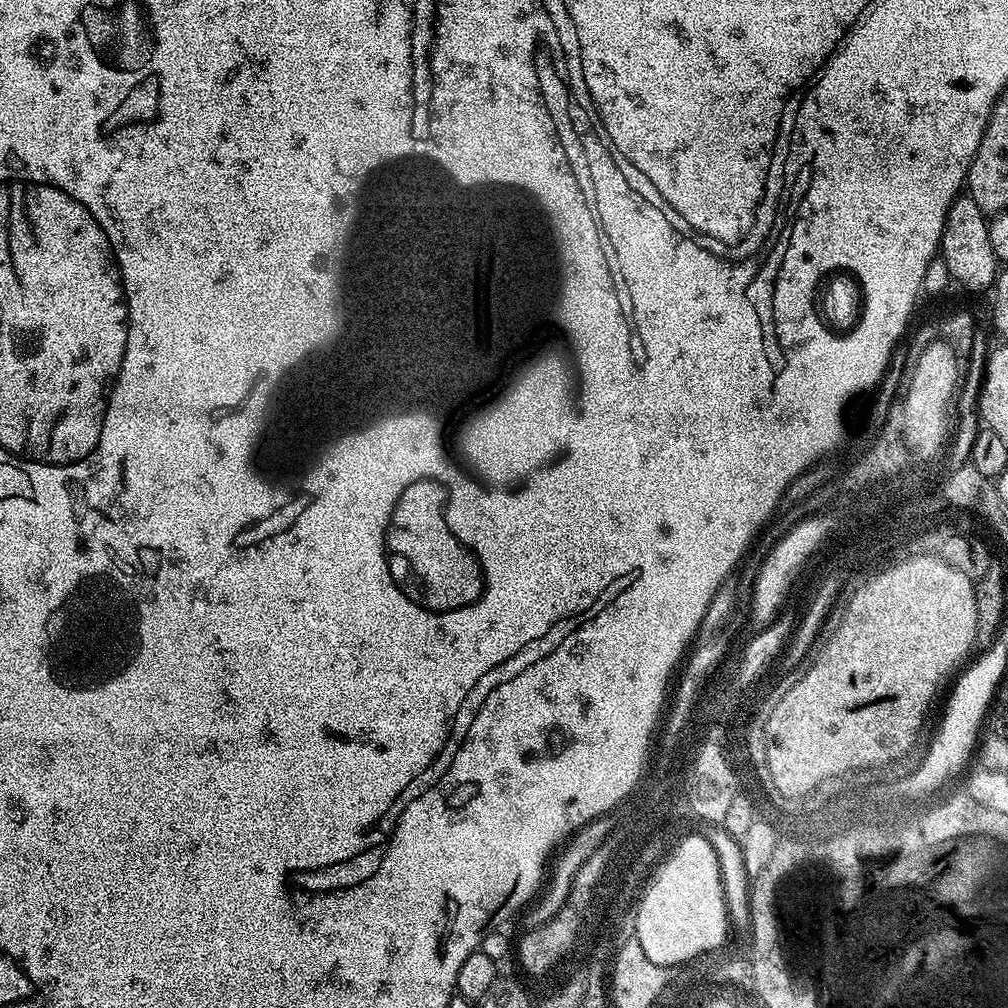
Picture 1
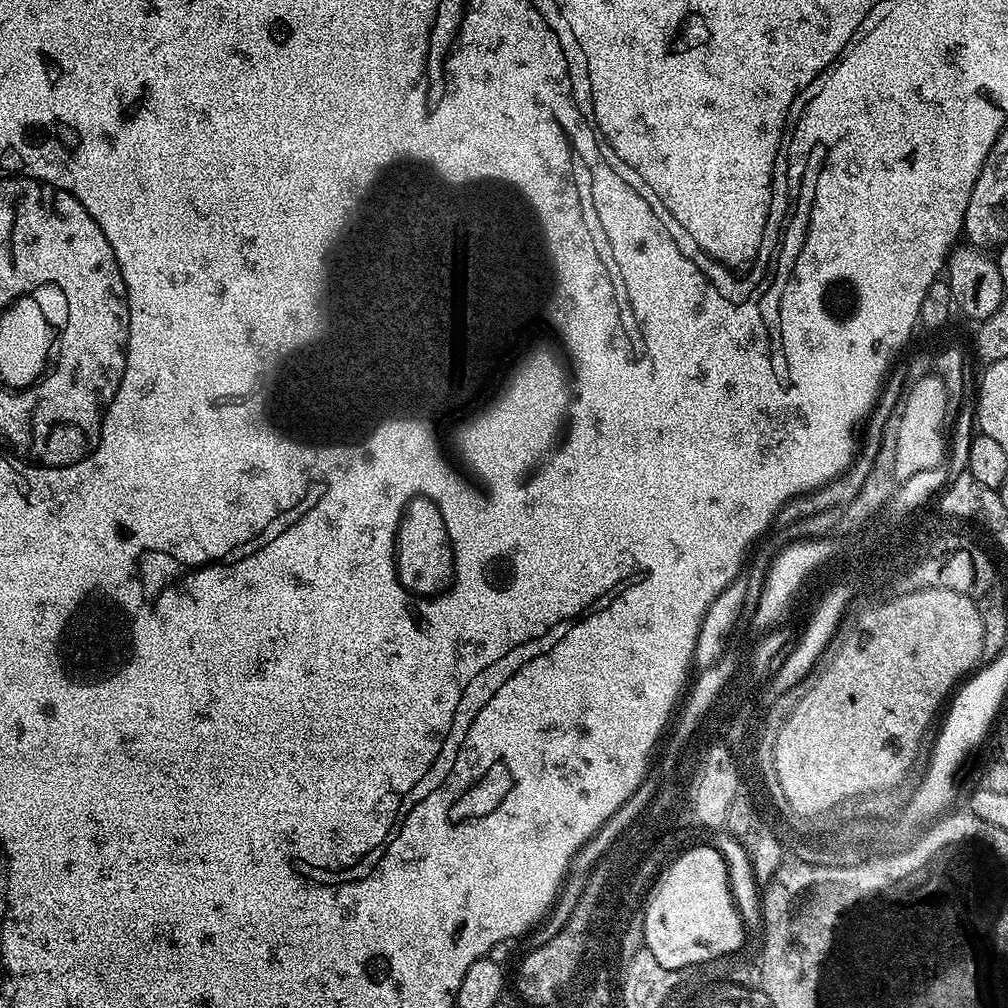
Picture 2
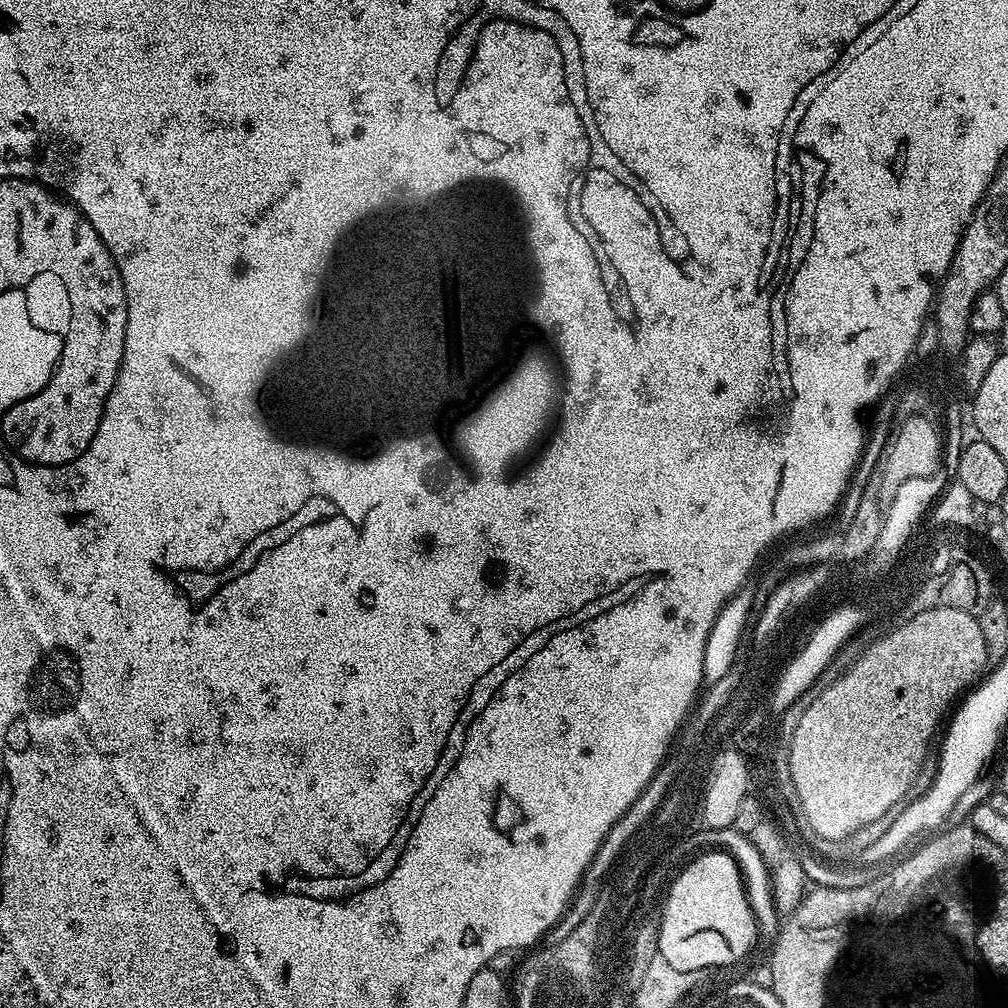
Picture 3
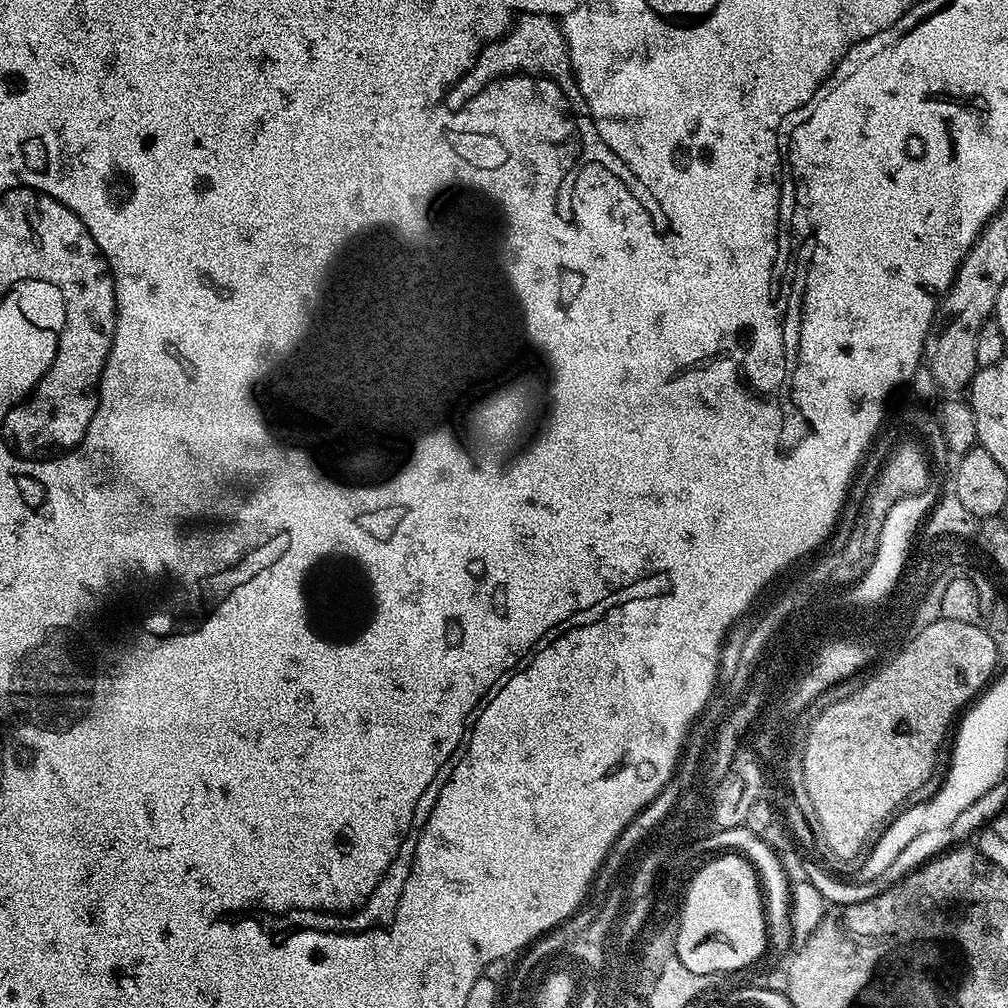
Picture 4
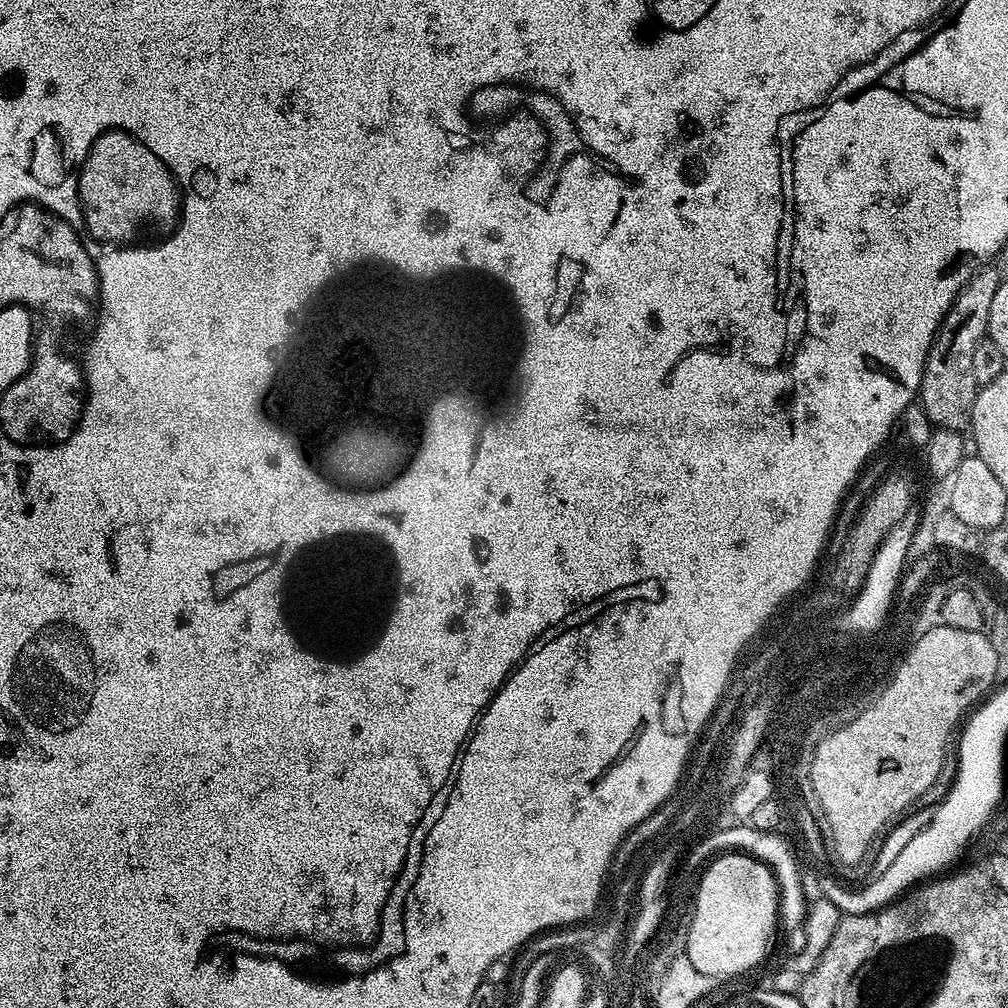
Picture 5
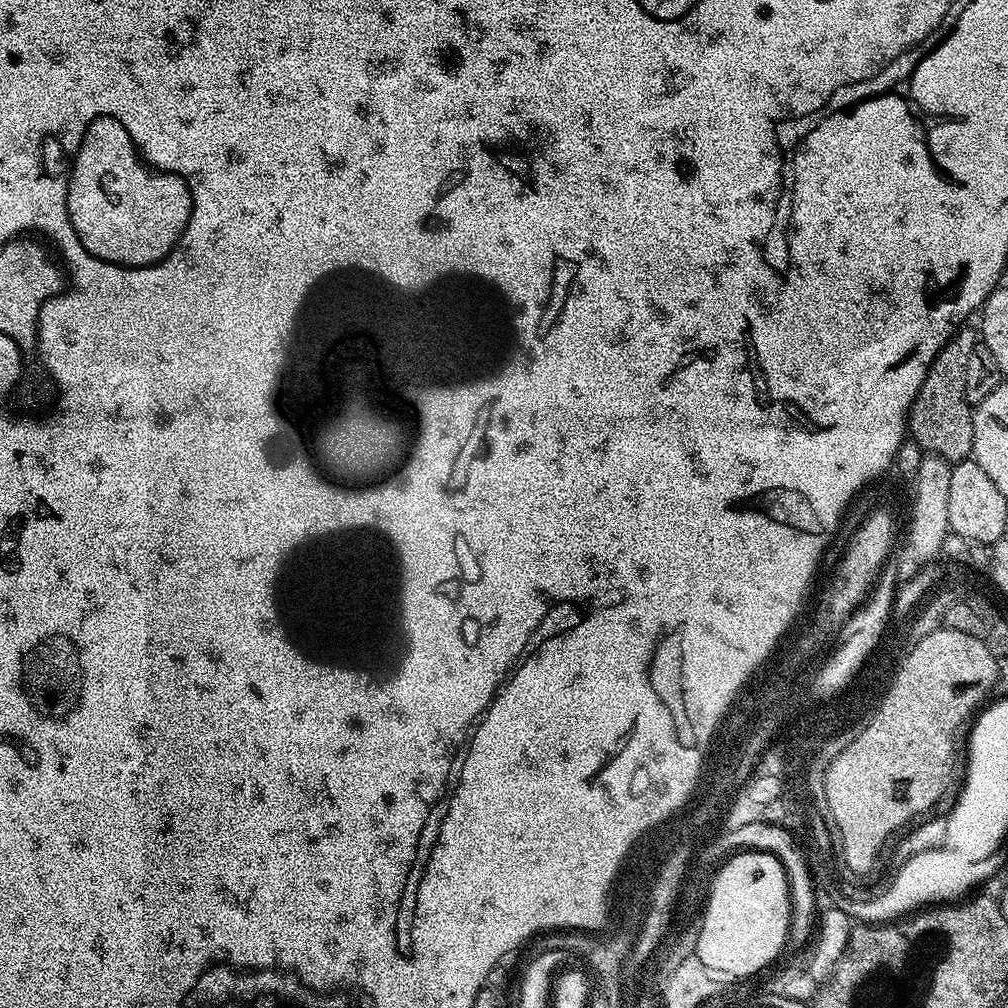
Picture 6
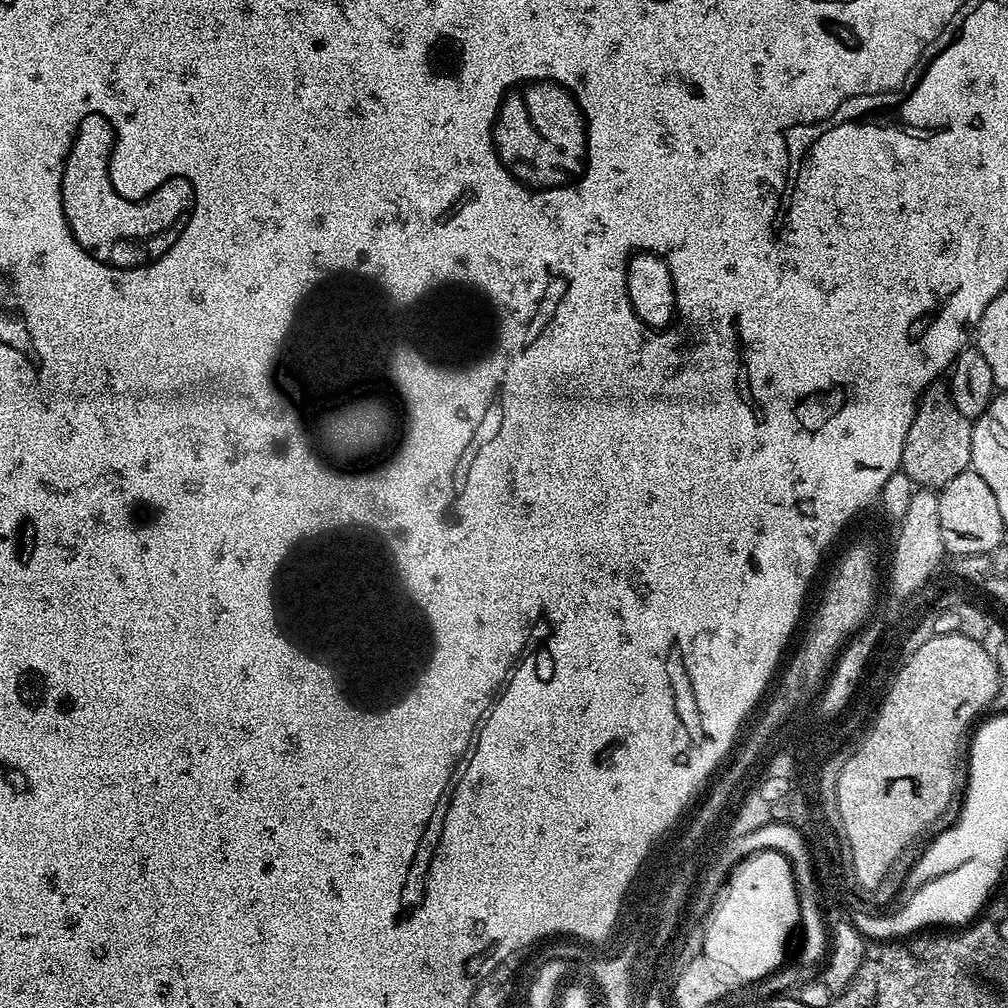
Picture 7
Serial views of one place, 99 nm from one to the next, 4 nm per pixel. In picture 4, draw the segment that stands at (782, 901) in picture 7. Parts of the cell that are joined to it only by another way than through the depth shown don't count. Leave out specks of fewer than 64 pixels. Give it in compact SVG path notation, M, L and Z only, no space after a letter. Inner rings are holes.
M720 854L708 861L707 864L694 873L691 880L686 885L686 891L682 896L680 905L680 927L676 930L676 954L681 964L688 964L686 970L693 974L714 974L715 972L734 972L742 971L751 964L759 961L759 956L766 952L768 948L768 922L764 910L764 897L760 890L760 880L755 871L750 867L747 860L739 854Z

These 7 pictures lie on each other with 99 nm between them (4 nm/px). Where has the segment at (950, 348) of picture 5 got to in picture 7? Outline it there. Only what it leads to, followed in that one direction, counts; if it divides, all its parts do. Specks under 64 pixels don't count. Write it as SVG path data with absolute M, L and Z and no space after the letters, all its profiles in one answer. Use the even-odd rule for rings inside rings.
M937 382L924 389L920 402L916 405L916 413L910 430L906 434L906 442L902 446L902 458L900 459L901 469L912 479L913 485L939 490L946 482L950 482L950 478L958 478L958 474L969 471L972 462L970 450L972 425L973 421L958 414L958 406L954 406L954 398L950 394L947 383Z

